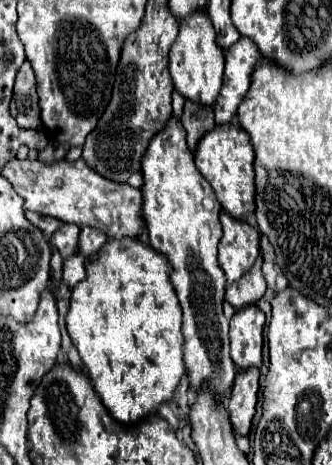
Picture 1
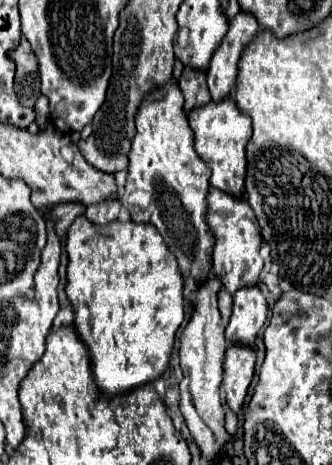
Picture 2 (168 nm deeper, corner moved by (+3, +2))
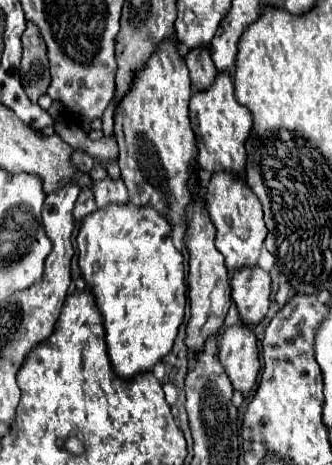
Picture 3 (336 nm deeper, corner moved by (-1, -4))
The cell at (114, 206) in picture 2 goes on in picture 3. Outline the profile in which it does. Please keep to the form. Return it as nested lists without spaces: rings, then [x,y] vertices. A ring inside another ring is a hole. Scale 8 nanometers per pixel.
[[[109,177],[95,183],[95,201],[99,209],[105,209],[109,205],[125,205],[127,203],[127,189],[119,181],[111,181]]]

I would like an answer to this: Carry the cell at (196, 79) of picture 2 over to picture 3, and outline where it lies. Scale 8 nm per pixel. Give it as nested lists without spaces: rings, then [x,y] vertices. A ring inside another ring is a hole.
[[[209,49],[207,51],[189,51],[185,55],[185,63],[189,67],[189,77],[191,77],[193,89],[197,89],[197,91],[209,89],[217,77],[215,65],[211,63]]]

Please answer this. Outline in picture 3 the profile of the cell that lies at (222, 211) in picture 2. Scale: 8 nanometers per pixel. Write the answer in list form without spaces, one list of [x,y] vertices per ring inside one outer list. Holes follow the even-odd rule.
[[[213,175],[207,183],[205,207],[217,229],[215,247],[223,253],[225,267],[229,271],[255,267],[259,261],[259,251],[267,237],[267,229],[263,223],[261,203],[259,199],[255,199],[255,193],[247,187],[247,183],[243,179],[235,179],[235,175]]]

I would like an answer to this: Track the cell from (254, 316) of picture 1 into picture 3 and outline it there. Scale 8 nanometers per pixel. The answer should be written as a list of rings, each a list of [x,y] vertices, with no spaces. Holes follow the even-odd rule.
[[[259,267],[239,269],[231,281],[231,295],[243,325],[257,325],[267,317],[271,277]]]

